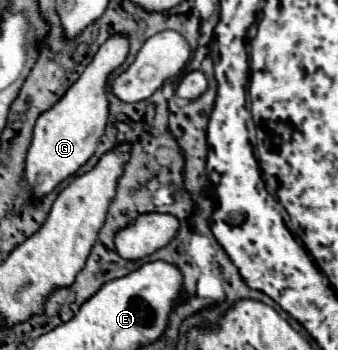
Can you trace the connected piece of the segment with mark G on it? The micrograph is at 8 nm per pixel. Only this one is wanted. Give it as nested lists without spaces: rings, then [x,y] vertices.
[[[112,34],[104,46],[96,52],[92,62],[86,66],[84,74],[70,86],[70,90],[44,114],[38,116],[34,126],[34,138],[28,148],[26,158],[26,180],[34,188],[34,196],[42,198],[52,192],[64,178],[76,174],[76,170],[90,160],[94,154],[100,136],[104,134],[106,120],[108,120],[108,96],[106,96],[106,82],[108,74],[114,72],[128,56],[130,42],[126,34]]]

